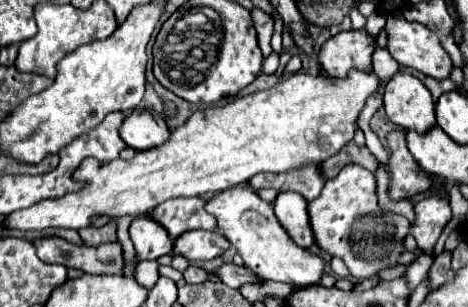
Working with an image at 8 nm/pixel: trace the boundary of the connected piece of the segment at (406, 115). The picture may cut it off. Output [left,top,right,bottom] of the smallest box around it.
[385,72,435,132]

